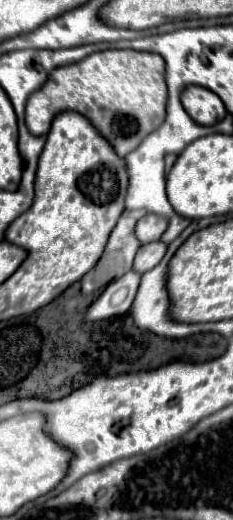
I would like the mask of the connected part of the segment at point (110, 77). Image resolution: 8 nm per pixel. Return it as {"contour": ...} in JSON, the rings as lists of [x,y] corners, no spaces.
{"contour":[[[107,49],[79,63],[53,69],[47,83],[29,97],[25,123],[33,135],[47,135],[51,121],[59,113],[77,111],[85,115],[111,143],[117,155],[125,159],[129,151],[135,151],[137,145],[165,121],[167,93],[165,61],[159,55],[131,49]]]}

